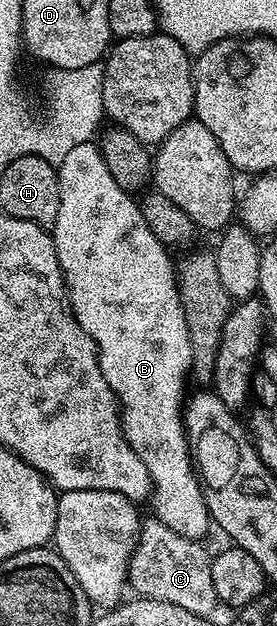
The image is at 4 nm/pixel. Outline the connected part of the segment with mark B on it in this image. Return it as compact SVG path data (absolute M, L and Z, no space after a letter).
M96 144L80 145L71 150L63 158L63 163L56 166L57 178L59 179L59 215L55 215L55 223L51 226L51 236L55 243L55 255L59 259L59 267L63 271L65 289L69 293L69 305L73 309L73 317L87 331L87 335L96 343L99 359L99 367L103 371L103 379L111 387L111 391L117 397L117 404L121 410L121 430L125 432L127 443L143 459L143 467L149 472L149 484L151 486L151 502L153 501L152 516L163 522L171 531L175 531L184 537L194 539L204 538L204 533L211 529L211 518L209 508L205 502L205 496L201 490L201 482L198 481L193 467L193 458L189 455L189 439L185 431L185 418L183 410L187 400L185 393L185 380L188 382L191 377L191 343L187 339L187 319L183 319L183 307L181 296L177 290L177 270L174 258L166 246L151 235L151 227L147 227L147 219L143 219L141 206L115 179L111 179L111 171L107 171L107 163L103 163L103 155Z

